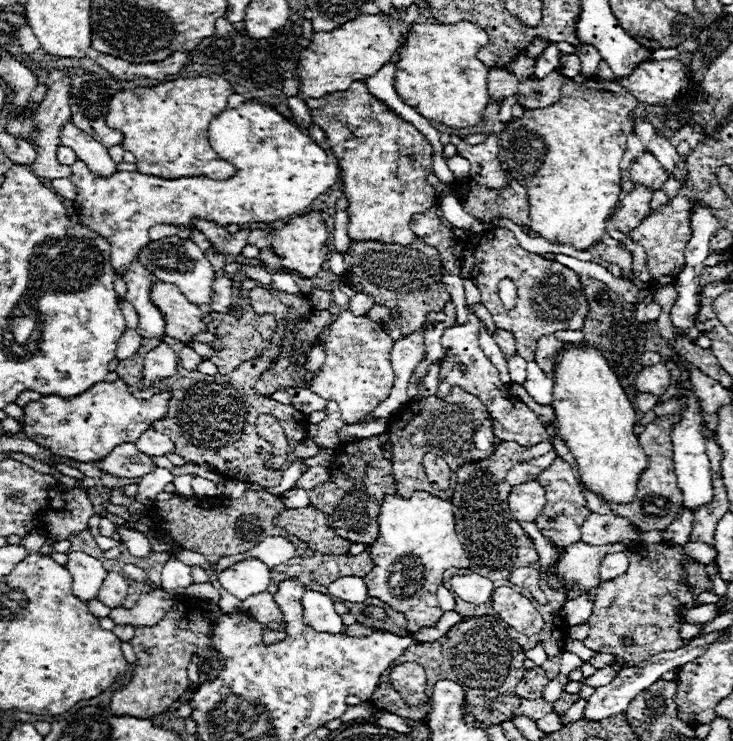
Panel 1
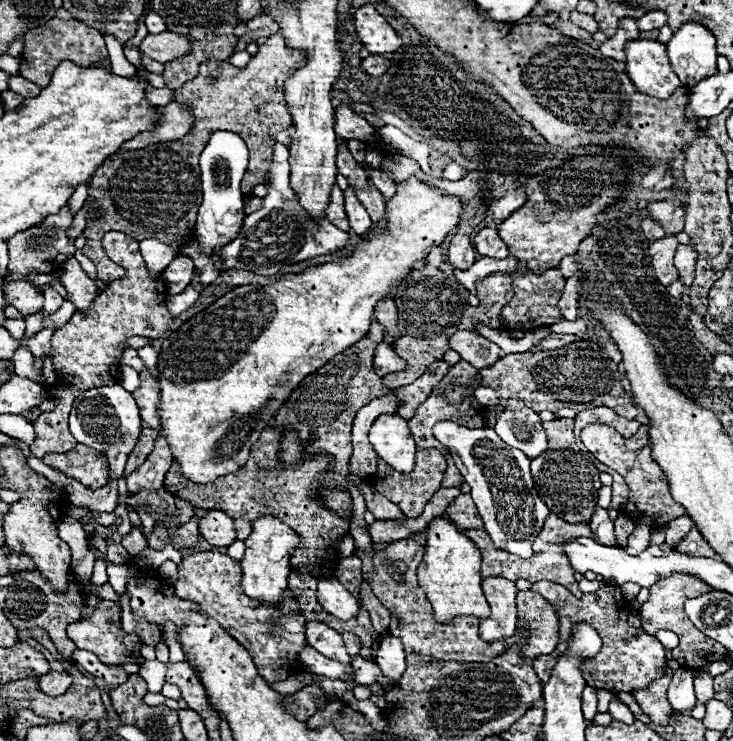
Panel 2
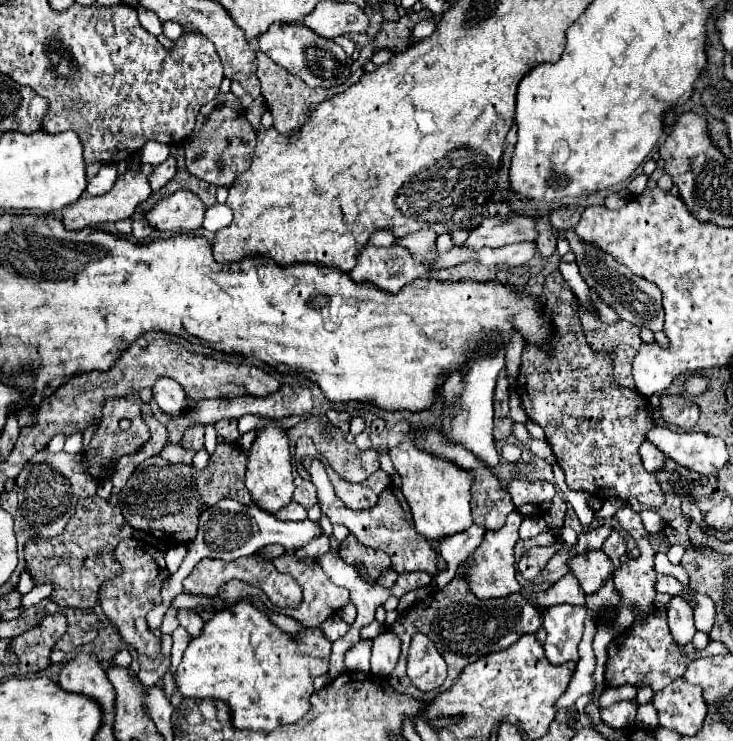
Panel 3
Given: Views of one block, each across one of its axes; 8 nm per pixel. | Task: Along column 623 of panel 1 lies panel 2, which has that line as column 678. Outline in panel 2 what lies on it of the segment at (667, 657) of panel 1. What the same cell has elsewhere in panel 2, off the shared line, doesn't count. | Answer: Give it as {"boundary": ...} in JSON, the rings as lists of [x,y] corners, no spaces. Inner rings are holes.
{"boundary":[[[676,670],[668,688],[668,702],[672,704],[672,708],[676,710],[676,714],[688,714],[694,704],[696,704],[696,696],[694,696],[694,686],[692,686],[692,672],[690,670]]]}

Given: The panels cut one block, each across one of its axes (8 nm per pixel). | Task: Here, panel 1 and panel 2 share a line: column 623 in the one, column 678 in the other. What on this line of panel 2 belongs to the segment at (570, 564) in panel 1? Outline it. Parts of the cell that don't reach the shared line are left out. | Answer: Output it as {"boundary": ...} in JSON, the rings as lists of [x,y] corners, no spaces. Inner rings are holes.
{"boundary":[[[692,528],[686,534],[686,538],[680,544],[676,544],[674,550],[684,552],[684,554],[698,554],[698,556],[704,556],[704,558],[716,558],[714,550],[708,546],[708,542],[702,538],[702,534],[696,528]]]}

